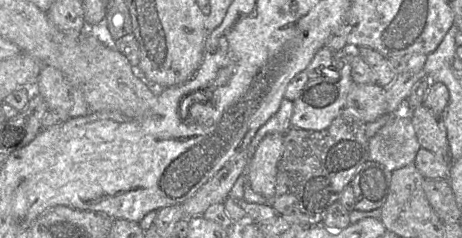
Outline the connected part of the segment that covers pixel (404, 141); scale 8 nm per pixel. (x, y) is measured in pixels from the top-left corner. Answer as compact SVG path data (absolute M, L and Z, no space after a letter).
M410 108L390 114L389 121L369 139L369 160L383 165L389 172L414 163L421 146L418 143L410 117Z

